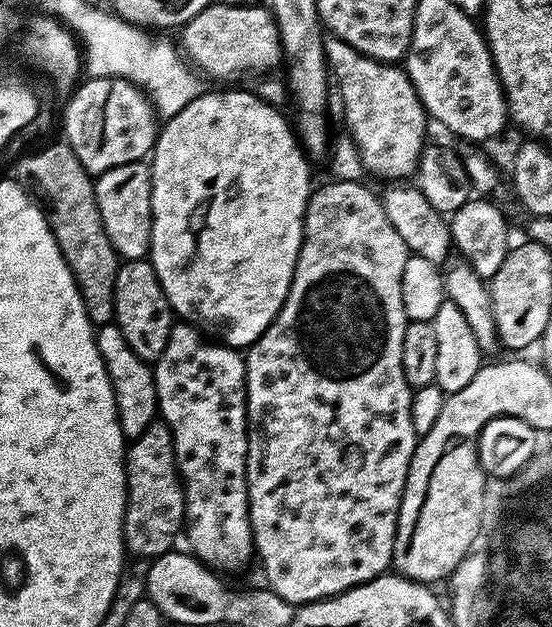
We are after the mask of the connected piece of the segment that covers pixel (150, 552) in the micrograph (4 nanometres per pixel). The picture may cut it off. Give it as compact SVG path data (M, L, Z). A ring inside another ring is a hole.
M157 418L150 426L146 426L146 430L142 430L142 434L138 434L127 445L124 454L124 476L128 479L128 497L126 498L126 506L124 507L124 547L129 553L132 552L136 556L148 556L147 558L155 558L173 551L176 535L181 535L184 523L184 483L180 481L180 471L176 465L176 455L174 454L174 438L170 434L168 427L164 425L164 421Z

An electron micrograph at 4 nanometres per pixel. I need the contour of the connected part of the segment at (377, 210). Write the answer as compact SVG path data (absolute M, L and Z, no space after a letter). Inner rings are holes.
M333 179L330 184L324 184L313 191L312 197L308 200L306 214L304 215L304 241L298 254L298 262L294 266L294 274L290 282L290 290L274 318L270 322L267 330L248 345L243 353L244 365L246 366L246 410L248 411L248 453L246 454L246 482L248 483L248 513L250 514L250 526L252 527L252 542L255 555L260 556L260 568L264 571L267 587L271 588L278 598L286 598L286 602L291 604L309 604L315 600L325 600L331 596L342 594L359 584L370 582L374 578L385 575L393 567L392 551L394 550L396 527L399 520L399 506L402 502L403 490L406 486L407 472L410 470L411 456L415 452L418 437L414 430L414 422L410 418L410 406L412 405L412 394L414 389L408 385L402 370L402 338L406 334L408 316L402 304L402 274L406 267L406 262L410 255L406 242L402 242L402 237L394 226L390 226L390 218L386 218L384 201L379 195L376 196L359 180L338 180Z

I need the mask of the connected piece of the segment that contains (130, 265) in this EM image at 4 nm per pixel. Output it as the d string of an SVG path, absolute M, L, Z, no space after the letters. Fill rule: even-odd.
M127 260L121 263L115 276L115 316L114 322L122 330L130 348L140 358L148 363L160 359L162 350L169 340L174 316L151 261Z

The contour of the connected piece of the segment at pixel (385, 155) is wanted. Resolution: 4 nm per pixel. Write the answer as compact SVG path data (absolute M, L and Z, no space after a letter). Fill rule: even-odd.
M328 34L324 38L324 59L328 61L331 79L340 87L340 100L344 103L344 120L348 123L347 135L356 143L364 171L369 177L381 176L384 182L404 182L415 177L420 166L420 156L426 147L424 135L428 132L430 117L425 112L416 93L416 87L410 82L407 71L392 62L371 60L362 56L354 46L342 42L338 37Z

